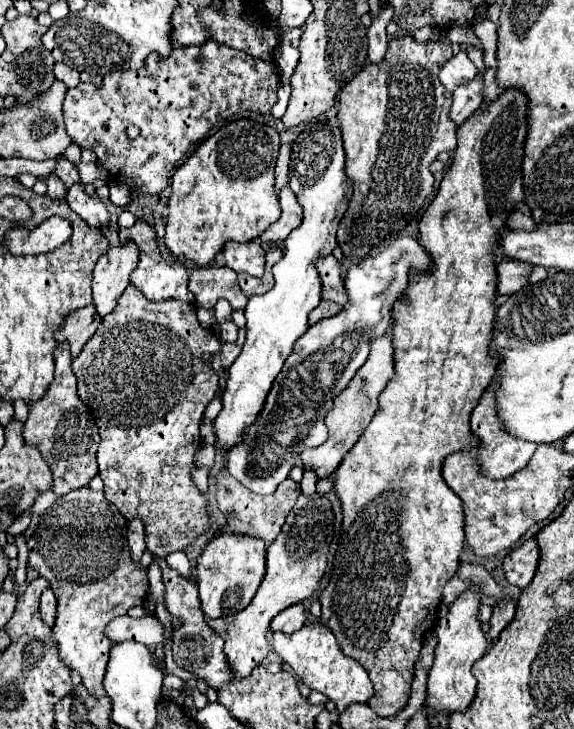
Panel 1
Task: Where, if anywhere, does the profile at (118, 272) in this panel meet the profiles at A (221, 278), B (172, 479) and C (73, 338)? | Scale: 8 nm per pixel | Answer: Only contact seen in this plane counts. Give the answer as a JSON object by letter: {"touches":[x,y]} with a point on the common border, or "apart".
{"A":"apart","B":{"touches":[116,303]},"C":{"touches":[94,312]}}

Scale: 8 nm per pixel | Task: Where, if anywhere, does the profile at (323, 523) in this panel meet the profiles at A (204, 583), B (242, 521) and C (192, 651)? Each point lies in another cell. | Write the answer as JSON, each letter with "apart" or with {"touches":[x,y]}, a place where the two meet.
{"A":{"touches":[254,593]},"B":{"touches":[285,520]},"C":{"touches":[223,647]}}

